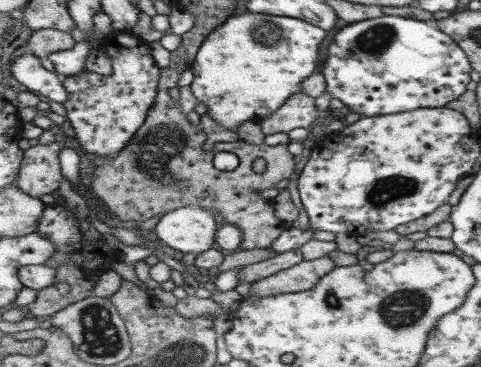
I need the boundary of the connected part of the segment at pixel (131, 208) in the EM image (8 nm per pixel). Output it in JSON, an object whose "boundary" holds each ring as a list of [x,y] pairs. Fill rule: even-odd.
{"boundary":[[[159,89],[159,94],[156,96],[155,105],[152,106],[151,110],[148,112],[144,125],[134,134],[134,137],[131,139],[130,142],[127,143],[127,146],[124,147],[124,149],[120,151],[120,153],[117,153],[113,158],[105,158],[102,156],[88,157],[91,158],[94,163],[93,172],[91,173],[93,177],[93,180],[91,181],[91,189],[99,198],[101,198],[104,201],[106,207],[110,209],[115,216],[119,217],[123,221],[134,220],[140,223],[146,221],[146,219],[150,219],[150,217],[156,217],[156,215],[164,215],[176,209],[180,209],[181,207],[188,207],[189,205],[200,205],[212,211],[213,213],[220,213],[221,216],[225,219],[224,223],[234,224],[242,230],[243,240],[238,250],[262,249],[262,247],[270,248],[273,245],[273,243],[286,230],[290,228],[290,224],[285,223],[276,215],[274,199],[266,199],[266,197],[262,197],[262,195],[257,196],[257,194],[255,194],[254,192],[261,191],[263,189],[272,189],[277,186],[282,186],[284,183],[287,182],[288,179],[290,179],[290,175],[292,175],[292,173],[294,173],[294,169],[296,169],[296,161],[294,161],[296,157],[294,157],[294,155],[292,155],[292,152],[289,150],[289,143],[279,144],[277,146],[265,145],[263,143],[259,145],[254,145],[238,139],[235,142],[216,142],[211,150],[204,151],[204,143],[206,143],[206,139],[208,139],[208,135],[204,133],[204,128],[200,126],[200,124],[192,124],[192,121],[190,121],[190,117],[188,117],[188,115],[184,113],[182,109],[180,109],[180,101],[172,99],[172,95],[168,93],[168,90],[169,89]],[[223,151],[235,153],[236,155],[238,155],[238,157],[240,157],[241,162],[238,166],[238,169],[234,169],[234,171],[220,171],[220,169],[218,169],[214,165],[213,159],[216,157],[216,154],[222,153]],[[258,157],[262,157],[262,159],[266,161],[266,170],[261,174],[252,171],[252,163],[254,163],[254,161],[256,161]]]}

